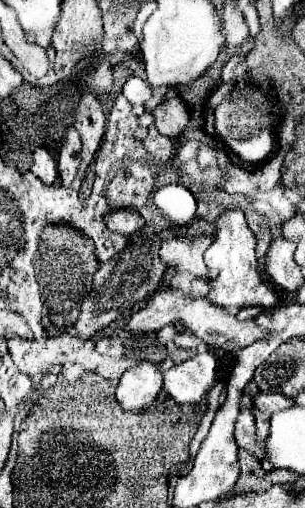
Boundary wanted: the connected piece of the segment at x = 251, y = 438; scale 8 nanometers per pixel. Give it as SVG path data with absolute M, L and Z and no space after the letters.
M241 411L239 413L239 419L237 419L237 425L235 425L235 441L239 447L247 449L251 455L255 455L259 461L263 459L265 455L265 449L263 445L259 443L257 439L257 425L255 425L255 417L251 411Z

